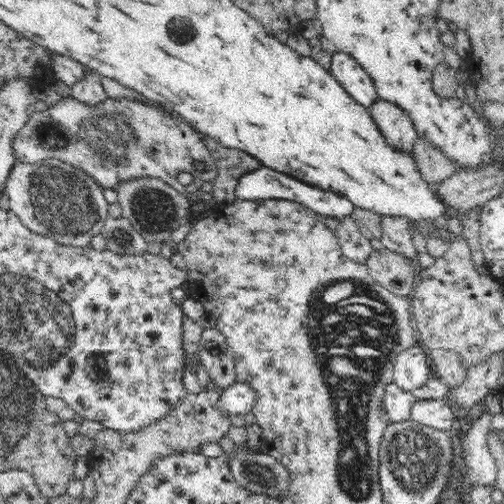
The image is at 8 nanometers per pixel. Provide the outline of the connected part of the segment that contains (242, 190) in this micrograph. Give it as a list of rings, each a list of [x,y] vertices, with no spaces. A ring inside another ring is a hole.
[[[266,166],[257,168],[256,170],[246,172],[240,176],[238,184],[235,188],[236,198],[240,200],[264,201],[268,199],[291,200],[303,204],[305,207],[311,208],[316,214],[330,219],[342,220],[350,217],[355,206],[334,192],[322,191],[318,187],[312,187],[302,181],[296,180],[284,173],[272,170]]]

